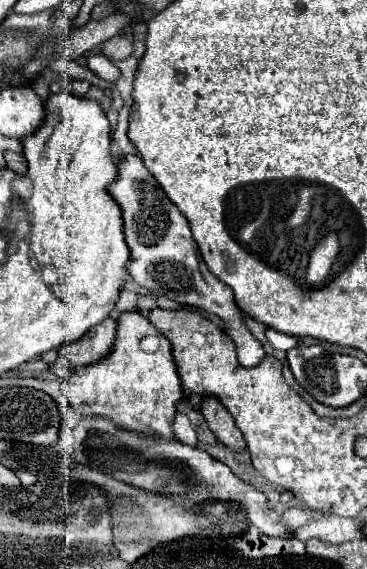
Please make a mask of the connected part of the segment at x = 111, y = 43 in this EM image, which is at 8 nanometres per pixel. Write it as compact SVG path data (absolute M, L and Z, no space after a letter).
M111 37L103 45L103 55L107 55L109 59L125 59L133 51L133 43L131 41L133 41L131 37Z

